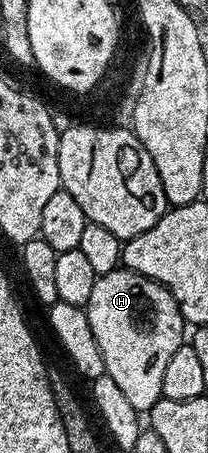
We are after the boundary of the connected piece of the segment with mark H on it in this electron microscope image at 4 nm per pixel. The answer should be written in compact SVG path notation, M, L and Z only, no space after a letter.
M118 269L97 277L95 289L91 289L87 310L91 333L95 333L95 341L103 353L105 374L111 377L111 381L115 381L115 385L119 385L121 392L127 396L127 401L131 401L138 413L148 413L161 399L163 372L167 370L167 364L175 349L182 347L187 339L187 324L181 316L175 297L171 297L169 290L153 279L128 269Z

